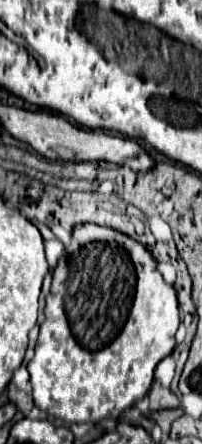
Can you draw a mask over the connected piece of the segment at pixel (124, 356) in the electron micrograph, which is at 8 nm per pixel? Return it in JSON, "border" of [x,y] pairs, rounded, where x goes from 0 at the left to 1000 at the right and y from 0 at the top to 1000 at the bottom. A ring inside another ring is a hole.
{"border":[[[371,509],[361,541],[322,559],[322,572],[262,613],[252,658],[223,680],[223,721],[193,743],[173,802],[134,824],[153,842],[144,860],[173,914],[243,941],[282,941],[322,955],[490,950],[510,941],[579,946],[609,932],[609,923],[649,919],[738,883],[767,824],[866,784],[876,734],[886,694],[866,649],[807,631],[807,622],[767,604],[767,586],[698,550],[530,509]]]}

